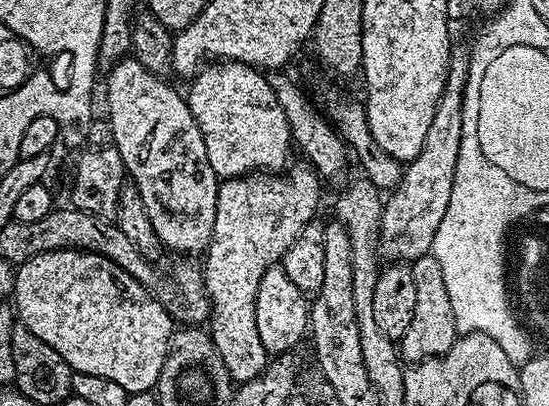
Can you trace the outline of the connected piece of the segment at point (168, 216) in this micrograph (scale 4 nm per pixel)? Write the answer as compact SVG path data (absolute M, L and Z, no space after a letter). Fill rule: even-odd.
M132 56L118 59L109 67L110 75L106 78L106 110L110 113L110 134L112 137L112 145L120 152L122 162L126 165L126 173L129 181L140 192L140 196L144 196L144 208L148 208L148 220L152 220L152 228L156 228L156 236L160 239L163 247L167 251L179 250L182 256L194 256L190 254L201 255L206 247L210 244L212 236L212 228L216 224L216 196L218 195L219 177L212 170L212 165L208 162L208 155L204 139L201 136L200 128L197 127L196 120L193 118L192 112L189 110L189 104L186 103L185 97L180 93L177 94L172 87L166 83L165 77L148 72L148 68L144 68L144 64L140 64Z

